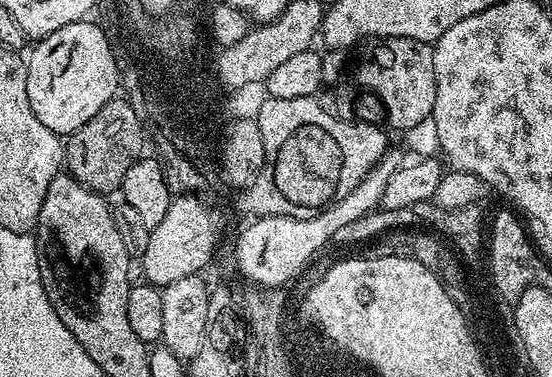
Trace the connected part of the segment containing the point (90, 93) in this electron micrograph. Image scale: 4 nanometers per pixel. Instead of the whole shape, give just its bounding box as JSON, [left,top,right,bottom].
[25,21,121,137]

